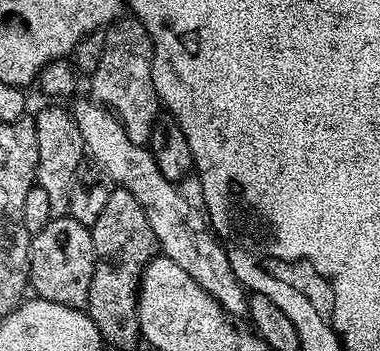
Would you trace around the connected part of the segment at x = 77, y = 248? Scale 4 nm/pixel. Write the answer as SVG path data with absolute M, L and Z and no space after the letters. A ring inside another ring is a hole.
M76 215L55 216L43 230L32 233L29 242L29 282L40 299L78 310L89 307L91 278L95 274L97 255L93 249L93 234L88 223L76 220Z

